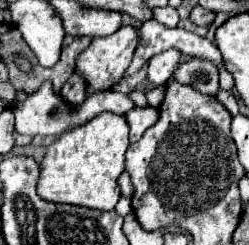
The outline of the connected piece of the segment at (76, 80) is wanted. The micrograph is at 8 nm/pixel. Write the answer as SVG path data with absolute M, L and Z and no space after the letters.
M72 74L70 80L62 86L60 96L68 104L74 104L74 106L82 104L82 100L86 100L86 82L84 82L84 78L80 74Z

